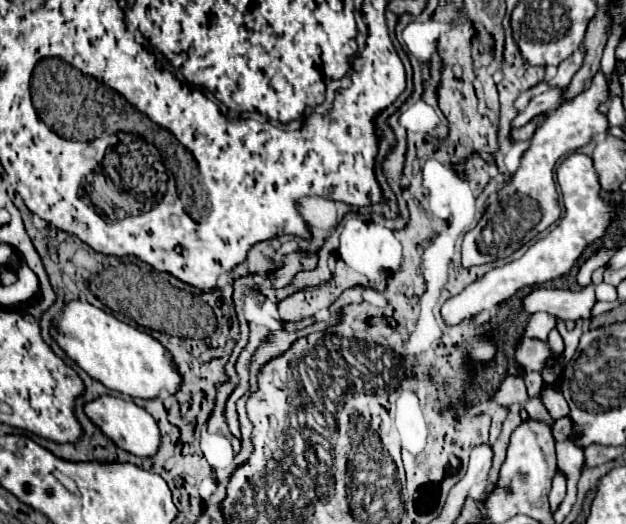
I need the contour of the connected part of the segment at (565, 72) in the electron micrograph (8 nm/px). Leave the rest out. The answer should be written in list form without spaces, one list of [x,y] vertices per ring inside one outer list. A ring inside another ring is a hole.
[[[582,47],[582,49],[578,49],[576,53],[572,53],[572,57],[564,59],[564,61],[560,63],[560,67],[558,67],[556,77],[550,79],[548,83],[550,83],[550,85],[568,85],[570,79],[574,77],[574,73],[582,67],[582,63],[584,63],[584,55],[586,55],[586,49]]]

